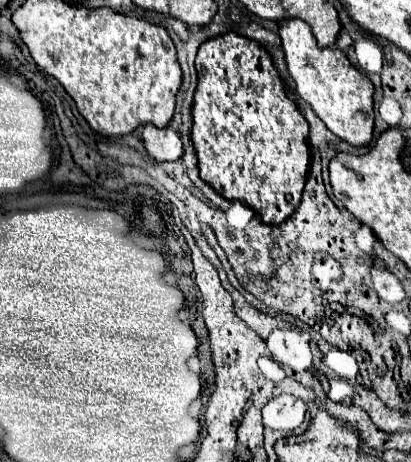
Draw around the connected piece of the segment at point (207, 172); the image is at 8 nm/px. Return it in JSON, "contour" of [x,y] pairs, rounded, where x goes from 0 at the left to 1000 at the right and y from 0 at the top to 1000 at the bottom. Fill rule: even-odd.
{"contour":[[[569,67],[545,71],[535,80],[516,80],[506,89],[496,89],[482,106],[477,119],[477,154],[482,154],[482,188],[477,188],[477,206],[472,206],[472,240],[467,240],[467,258],[472,258],[472,275],[467,275],[467,305],[482,331],[482,361],[487,361],[487,383],[521,405],[521,413],[530,413],[535,422],[545,422],[550,431],[569,435],[589,435],[603,448],[613,448],[633,474],[642,483],[681,483],[691,478],[701,465],[710,465],[710,457],[725,448],[730,439],[730,422],[745,396],[745,370],[749,370],[749,344],[754,344],[754,323],[749,323],[749,266],[740,258],[740,249],[730,245],[730,236],[720,232],[720,223],[696,206],[691,197],[691,180],[681,171],[681,158],[657,123],[657,115],[628,93],[613,89],[603,80],[574,76]]]}

